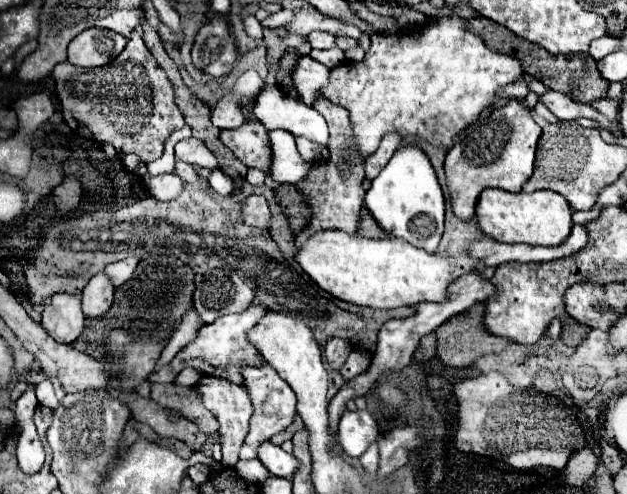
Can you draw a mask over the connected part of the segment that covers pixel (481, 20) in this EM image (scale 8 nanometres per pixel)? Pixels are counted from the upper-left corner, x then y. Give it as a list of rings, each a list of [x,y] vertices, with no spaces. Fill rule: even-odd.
[[[476,17],[476,19],[470,19],[470,29],[478,35],[482,35],[482,39],[486,39],[486,45],[488,47],[494,47],[496,51],[502,51],[502,53],[508,53],[508,55],[514,55],[522,61],[524,65],[524,71],[528,75],[532,75],[534,79],[542,81],[548,89],[554,89],[554,91],[560,91],[560,93],[566,93],[570,95],[574,101],[580,101],[580,103],[592,103],[596,99],[602,99],[606,97],[606,91],[608,91],[608,81],[600,75],[598,67],[596,67],[596,61],[588,55],[588,53],[572,53],[572,55],[552,55],[550,51],[546,51],[544,47],[532,43],[532,41],[526,41],[514,33],[510,33],[506,27],[486,19],[486,17]]]

